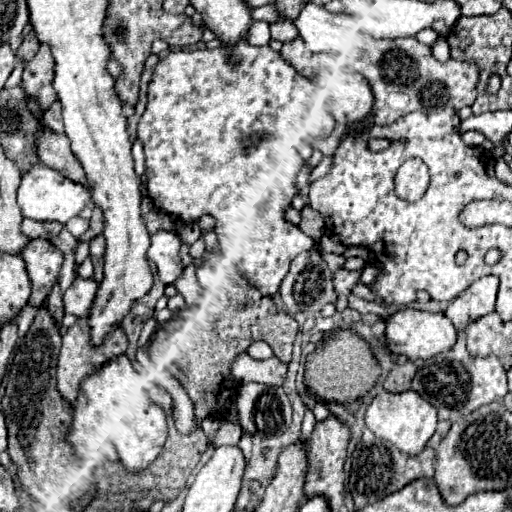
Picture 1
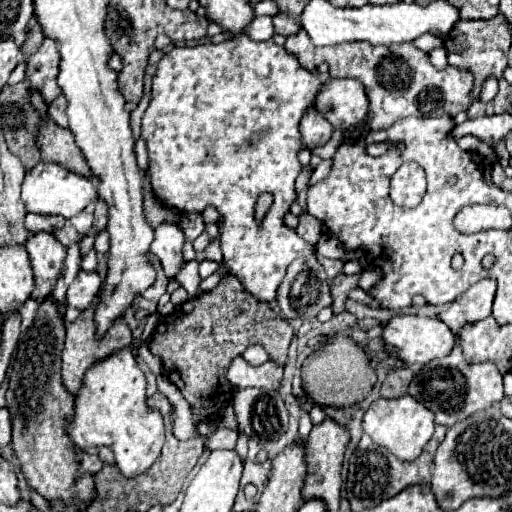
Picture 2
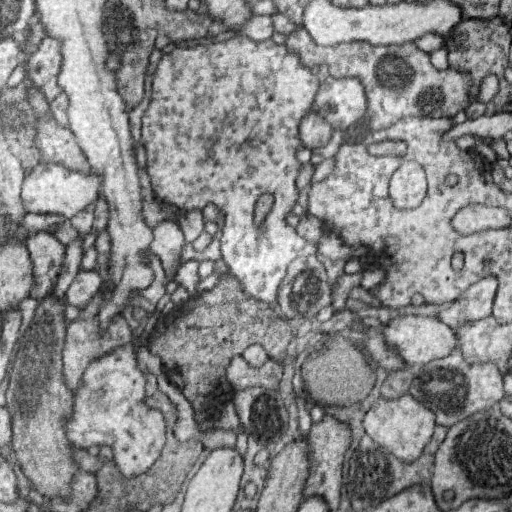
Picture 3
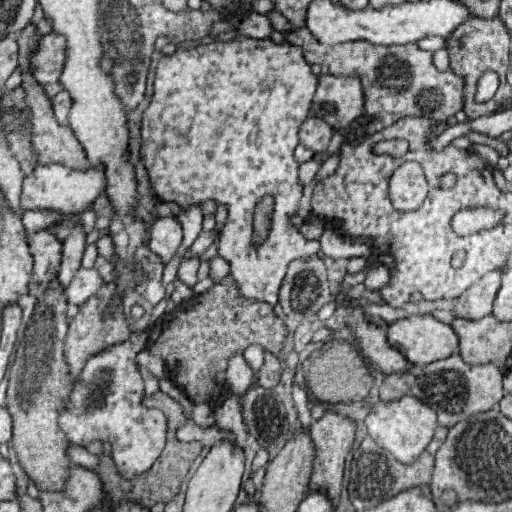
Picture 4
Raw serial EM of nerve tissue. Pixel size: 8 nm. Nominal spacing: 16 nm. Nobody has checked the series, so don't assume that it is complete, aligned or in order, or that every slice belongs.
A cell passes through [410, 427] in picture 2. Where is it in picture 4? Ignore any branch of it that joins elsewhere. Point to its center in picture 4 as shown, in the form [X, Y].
[405, 427]

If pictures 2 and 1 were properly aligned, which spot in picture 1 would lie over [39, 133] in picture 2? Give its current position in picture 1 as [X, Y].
[35, 138]

